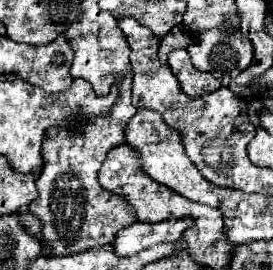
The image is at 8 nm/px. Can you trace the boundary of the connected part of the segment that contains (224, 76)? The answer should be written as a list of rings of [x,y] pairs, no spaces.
[[[211,29],[209,33],[195,37],[187,47],[187,53],[199,71],[211,73],[223,87],[227,87],[231,79],[235,79],[253,61],[251,41],[243,33],[239,33],[239,37],[231,37],[231,33],[223,33],[223,29]]]

